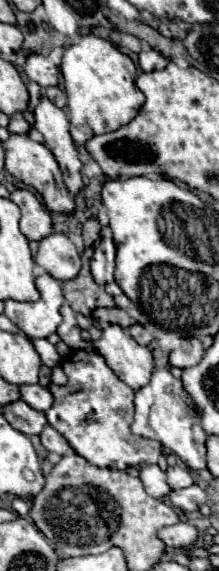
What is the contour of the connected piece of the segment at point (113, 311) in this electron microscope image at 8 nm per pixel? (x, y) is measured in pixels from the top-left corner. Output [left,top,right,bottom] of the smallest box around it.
[90,308,134,328]

